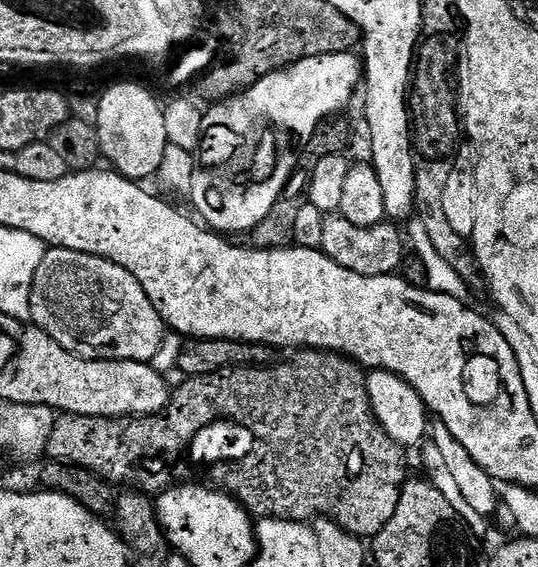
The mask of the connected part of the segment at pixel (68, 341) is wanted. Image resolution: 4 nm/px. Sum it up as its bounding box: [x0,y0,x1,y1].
[30,248,165,361]

